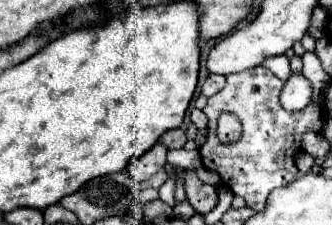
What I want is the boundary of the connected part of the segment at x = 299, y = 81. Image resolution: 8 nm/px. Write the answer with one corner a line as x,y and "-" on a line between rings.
291,73
281,91
281,105
285,105
285,109
303,109
303,105
311,101
311,93
309,79
303,73

